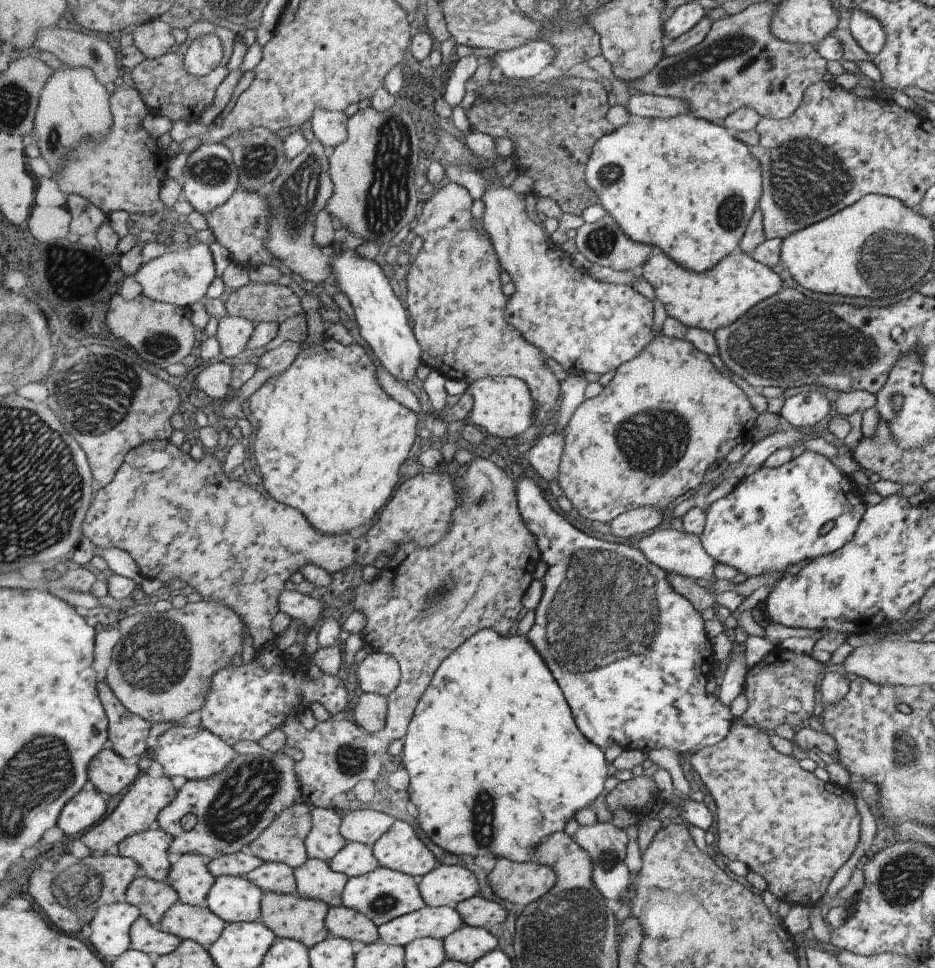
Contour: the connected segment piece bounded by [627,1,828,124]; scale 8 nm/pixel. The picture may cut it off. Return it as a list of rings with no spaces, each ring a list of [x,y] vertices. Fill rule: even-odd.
[[[776,1],[752,3],[741,12],[727,15],[711,22],[705,38],[698,45],[687,49],[676,57],[665,57],[645,77],[635,83],[627,83],[631,92],[653,93],[677,97],[688,102],[689,114],[710,123],[721,124],[735,109],[749,107],[760,118],[784,119],[797,108],[804,90],[822,81],[827,61],[816,51],[813,45],[792,45],[770,33],[772,16],[778,6]]]

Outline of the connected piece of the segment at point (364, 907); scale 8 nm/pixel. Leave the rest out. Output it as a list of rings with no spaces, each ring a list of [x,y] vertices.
[[[383,866],[372,873],[351,877],[344,890],[342,905],[366,914],[378,927],[427,906],[420,891],[419,878]]]

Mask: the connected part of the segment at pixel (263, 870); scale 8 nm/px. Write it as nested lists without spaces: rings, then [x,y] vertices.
[[[279,861],[264,862],[246,876],[252,883],[260,886],[265,892],[281,894],[298,894],[296,872],[292,866]]]

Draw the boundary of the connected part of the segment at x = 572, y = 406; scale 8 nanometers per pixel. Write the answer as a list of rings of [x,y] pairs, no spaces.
[[[570,373],[560,383],[562,386],[562,398],[558,407],[555,426],[552,430],[562,429],[569,425],[574,412],[587,399],[585,388],[587,388],[588,383],[582,375]]]

